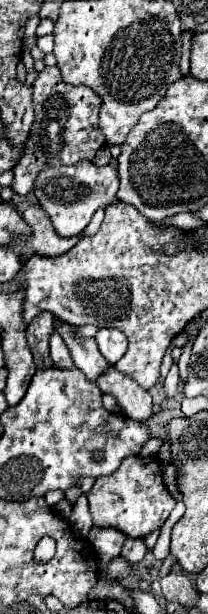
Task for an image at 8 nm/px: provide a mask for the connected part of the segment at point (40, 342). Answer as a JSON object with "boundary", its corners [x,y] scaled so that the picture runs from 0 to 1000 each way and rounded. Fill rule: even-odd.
{"boundary":[[[202,507],[192,513],[173,513],[154,526],[125,533],[125,555],[183,601],[250,598],[250,588],[231,578],[231,555],[250,542],[260,542],[260,513],[231,507]]]}

